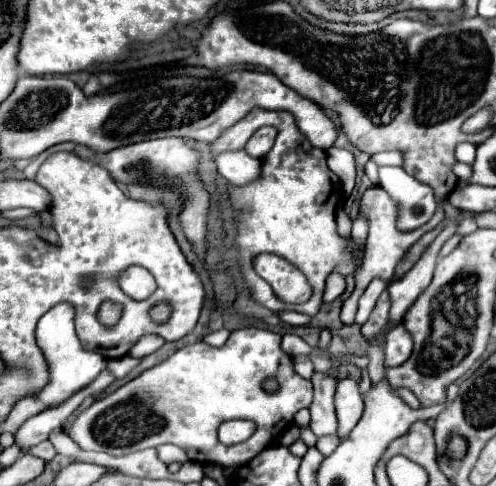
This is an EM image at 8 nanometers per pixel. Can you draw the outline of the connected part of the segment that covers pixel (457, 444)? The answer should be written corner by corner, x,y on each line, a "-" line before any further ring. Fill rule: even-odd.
452,436
446,448
446,456
450,456
452,460
462,460
466,456
466,448
468,444
462,440
462,436

